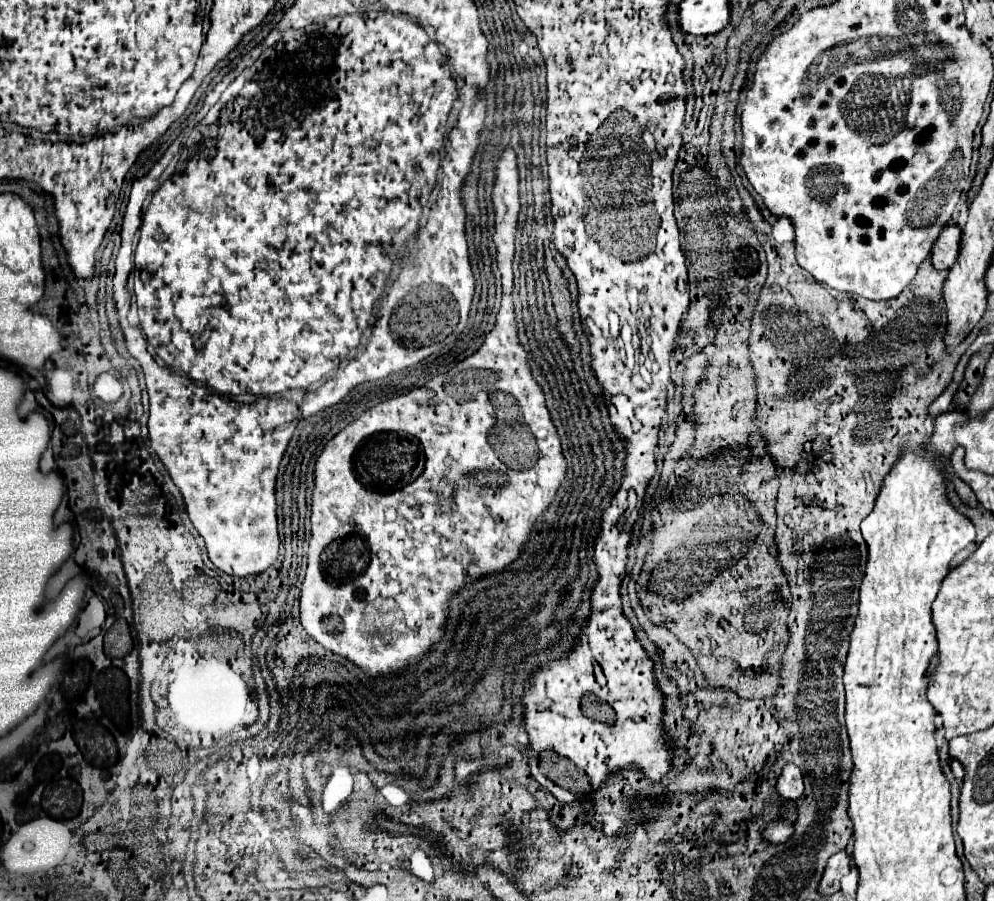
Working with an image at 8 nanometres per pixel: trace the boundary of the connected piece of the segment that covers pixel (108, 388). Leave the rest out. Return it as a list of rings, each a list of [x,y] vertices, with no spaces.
[[[100,372],[94,382],[94,394],[106,404],[116,402],[124,394],[120,376],[114,376],[112,372]]]

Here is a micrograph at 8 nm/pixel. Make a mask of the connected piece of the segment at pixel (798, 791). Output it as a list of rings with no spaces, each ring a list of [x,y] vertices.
[[[788,764],[786,768],[782,768],[782,774],[778,776],[778,782],[776,782],[776,792],[782,798],[792,798],[792,800],[802,796],[804,782],[802,782],[802,772],[798,766]]]

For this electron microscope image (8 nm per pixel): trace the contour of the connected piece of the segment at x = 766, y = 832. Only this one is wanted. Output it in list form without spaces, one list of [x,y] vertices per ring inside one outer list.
[[[776,820],[776,822],[770,822],[764,830],[762,830],[762,838],[768,842],[768,844],[786,844],[794,834],[794,826],[786,820]]]

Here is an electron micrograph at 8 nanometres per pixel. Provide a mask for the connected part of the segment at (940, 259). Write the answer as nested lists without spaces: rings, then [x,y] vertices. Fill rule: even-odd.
[[[946,226],[942,228],[942,236],[934,242],[934,248],[930,250],[930,260],[936,270],[946,270],[954,264],[958,258],[958,242],[960,242],[960,228],[958,226]]]

